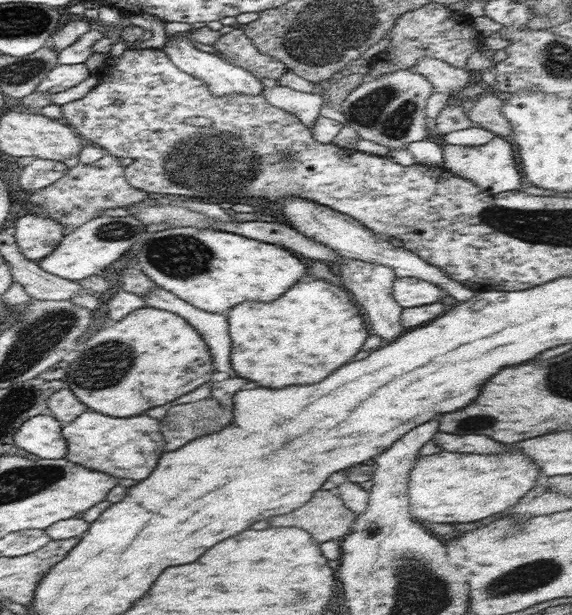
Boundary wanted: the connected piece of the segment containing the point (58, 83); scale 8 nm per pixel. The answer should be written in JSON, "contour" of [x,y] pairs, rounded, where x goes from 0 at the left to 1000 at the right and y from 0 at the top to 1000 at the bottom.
{"contour":[[[147,102],[143,104],[101,104],[82,120],[82,125],[66,137],[63,150],[84,150],[100,153],[142,137],[159,122]]]}

